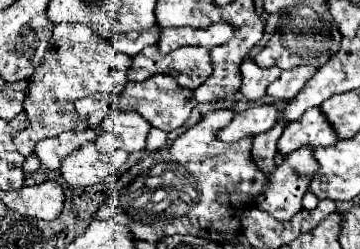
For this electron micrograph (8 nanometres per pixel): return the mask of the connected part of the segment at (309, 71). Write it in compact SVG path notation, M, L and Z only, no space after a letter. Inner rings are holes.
M296 66L292 70L284 70L282 76L268 86L268 94L276 98L294 98L314 74L312 66Z

